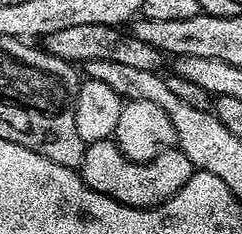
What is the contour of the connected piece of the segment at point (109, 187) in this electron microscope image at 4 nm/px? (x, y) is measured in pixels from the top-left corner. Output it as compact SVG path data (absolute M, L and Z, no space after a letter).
M109 138L88 143L83 163L77 170L85 185L89 185L97 193L110 195L112 199L130 207L156 207L172 199L197 169L189 161L189 157L185 157L185 153L178 149L165 151L147 163L138 163L127 159L114 138Z

